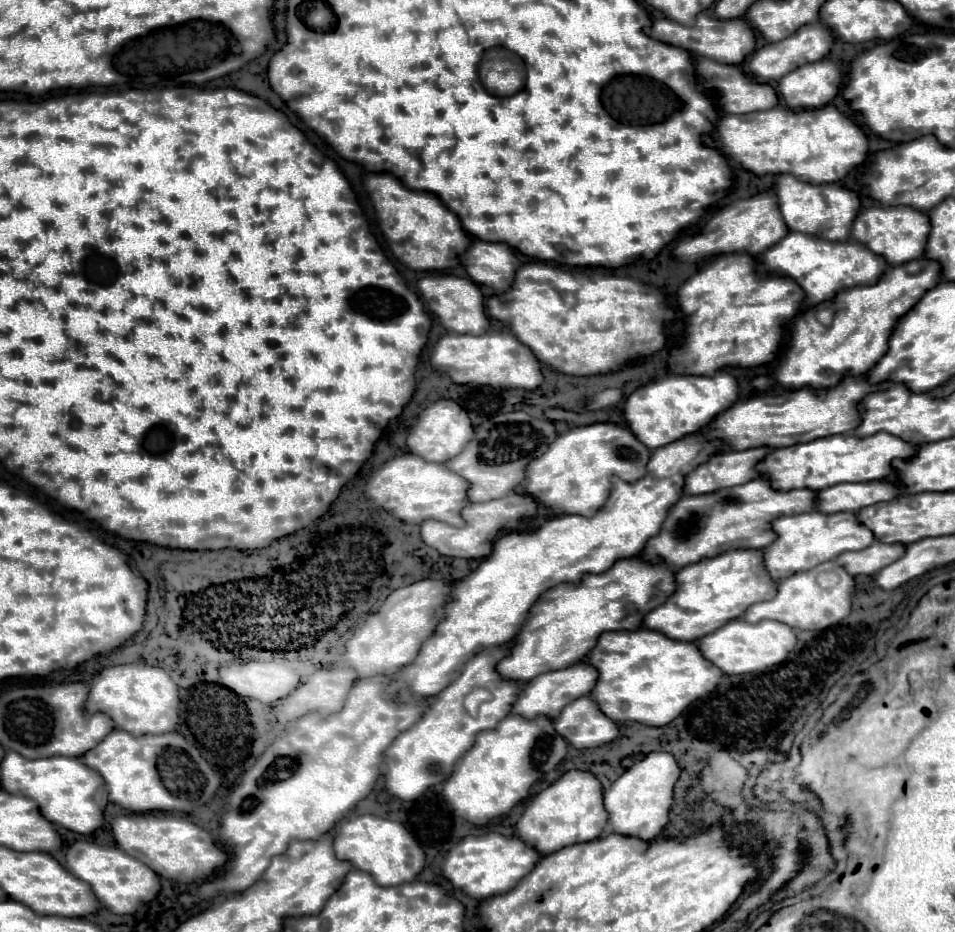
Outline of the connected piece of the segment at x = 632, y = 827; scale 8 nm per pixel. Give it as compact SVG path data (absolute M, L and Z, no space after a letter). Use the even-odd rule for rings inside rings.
M651 752L635 766L631 766L623 776L619 776L611 788L605 790L605 808L609 812L609 822L605 834L629 834L643 840L653 840L661 834L663 826L669 822L669 810L673 804L673 790L679 780L681 768L673 754Z

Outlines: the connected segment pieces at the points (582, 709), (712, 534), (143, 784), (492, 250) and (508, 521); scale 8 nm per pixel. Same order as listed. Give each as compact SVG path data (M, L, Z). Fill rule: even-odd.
M591 696L577 698L553 720L555 730L575 748L595 748L617 738L617 724L607 718Z
M763 478L751 480L741 486L731 486L727 490L717 490L713 494L683 496L667 514L661 532L647 542L641 556L651 562L663 560L669 566L683 568L733 548L767 548L771 542L777 540L777 534L773 534L771 530L773 520L787 514L813 512L815 508L815 490L781 492L773 490Z
M113 730L107 734L93 750L81 756L81 760L97 770L107 786L109 786L109 800L113 804L119 804L121 808L129 812L153 812L153 810L163 810L163 812L191 812L193 806L187 800L181 800L173 796L163 782L159 780L157 774L157 756L169 746L189 746L189 742L181 734L165 734L165 736L133 736L123 730Z
M473 240L471 248L461 256L467 274L483 286L497 292L509 290L513 286L513 274L519 270L521 262L513 248L497 242Z
M511 492L499 500L491 500L491 502L483 502L483 504L467 504L461 510L463 520L467 522L463 528L455 528L451 524L437 522L437 520L427 520L421 524L421 536L427 546L433 546L435 550L439 550L445 556L487 558L493 550L493 542L495 542L497 534L503 528L517 528L521 524L527 524L535 518L535 514L537 514L537 502L533 502L533 498L529 498L527 494Z

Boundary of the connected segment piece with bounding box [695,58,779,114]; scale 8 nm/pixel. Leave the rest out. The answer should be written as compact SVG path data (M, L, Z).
M699 58L695 64L697 64L697 74L701 78L701 84L705 88L715 88L719 92L719 102L727 114L747 114L747 112L757 112L757 110L769 110L779 104L779 98L773 86L753 80L739 66L719 64L709 58Z

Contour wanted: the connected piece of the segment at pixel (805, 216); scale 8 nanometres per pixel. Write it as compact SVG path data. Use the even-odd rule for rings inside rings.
M781 174L775 180L775 192L779 198L781 214L789 230L817 234L819 238L829 238L829 240L839 240L839 242L849 240L853 220L861 206L859 194L855 190L845 188L841 184L801 182L799 178L793 178L793 174Z

